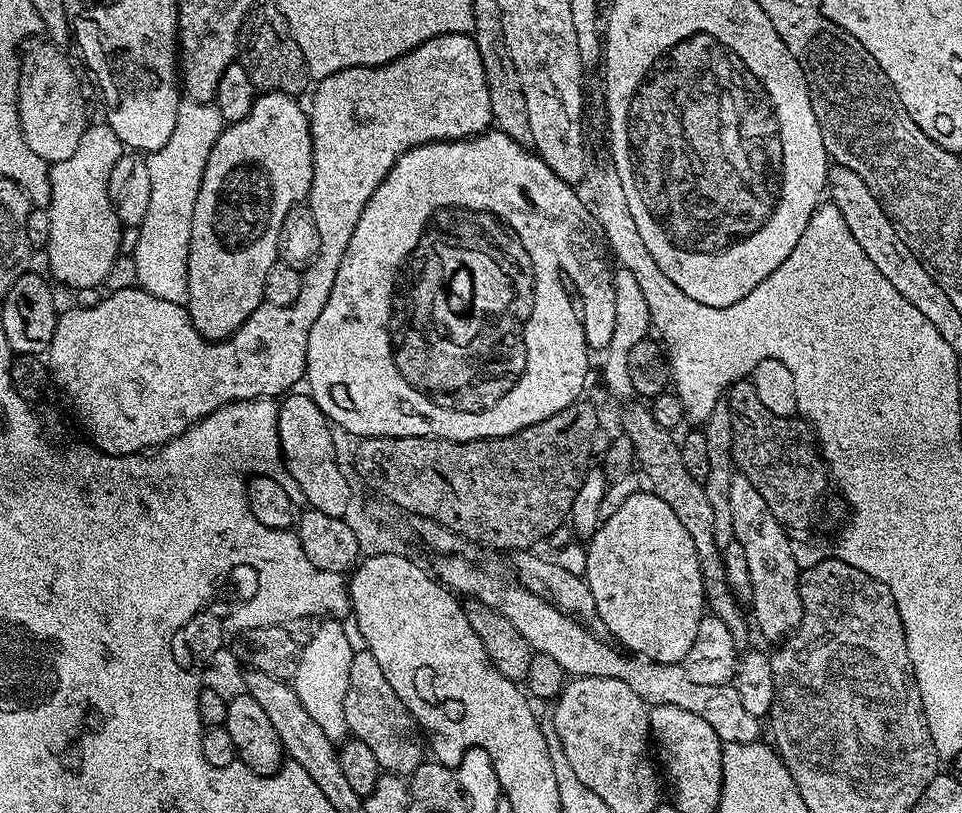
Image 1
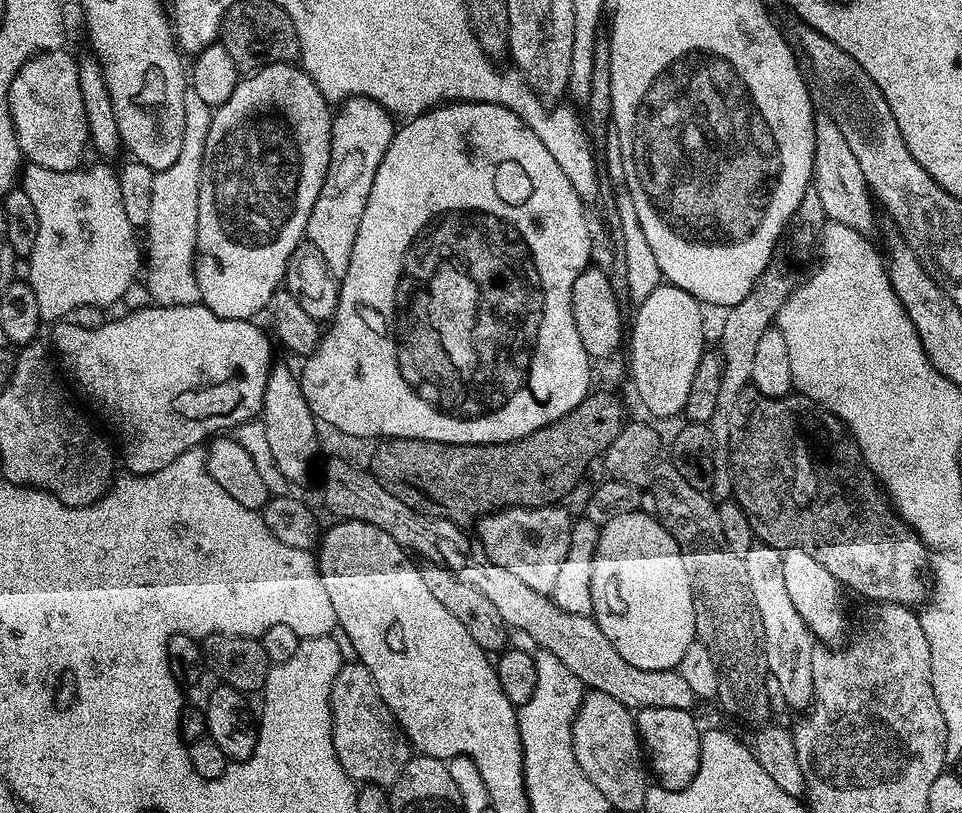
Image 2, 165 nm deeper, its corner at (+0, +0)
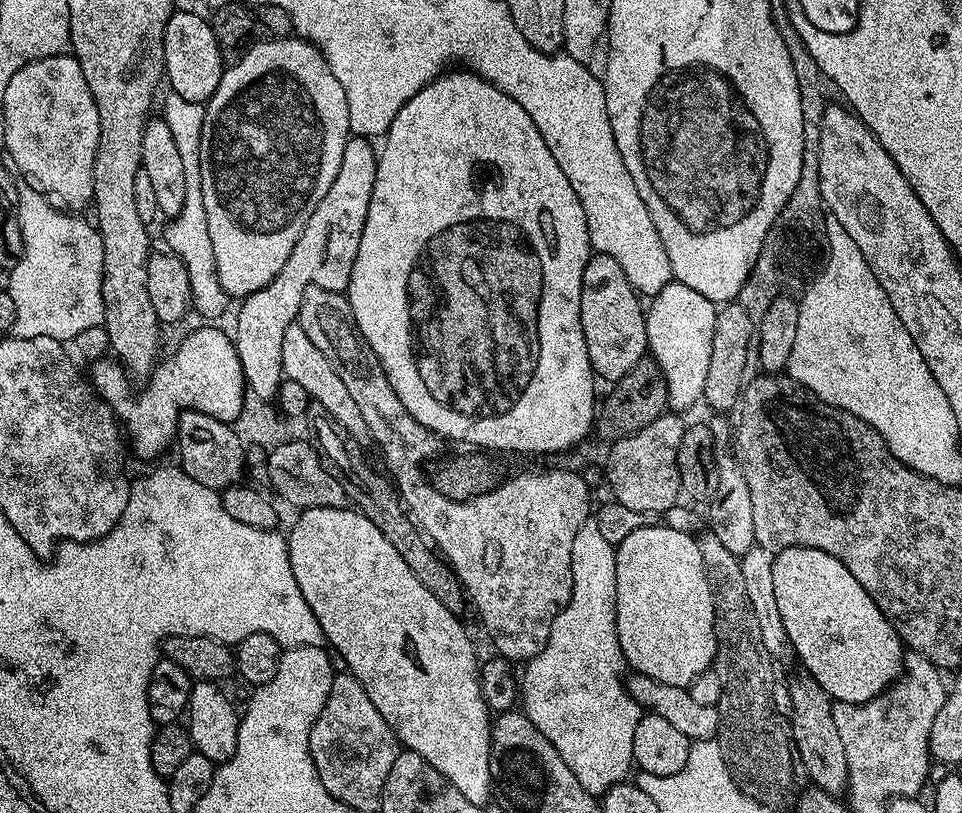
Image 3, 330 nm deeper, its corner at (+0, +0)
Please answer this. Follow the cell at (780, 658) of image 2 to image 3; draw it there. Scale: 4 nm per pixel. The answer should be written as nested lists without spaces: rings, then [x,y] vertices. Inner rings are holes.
[[[812,679],[805,684],[791,685],[793,710],[790,715],[792,737],[796,743],[799,767],[809,776],[811,783],[824,792],[840,794],[848,787],[848,763],[846,750],[842,750],[842,737],[832,717],[833,701]]]

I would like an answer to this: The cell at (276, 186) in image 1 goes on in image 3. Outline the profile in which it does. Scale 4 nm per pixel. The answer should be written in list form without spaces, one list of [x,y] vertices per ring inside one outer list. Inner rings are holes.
[[[295,34],[284,36],[281,40],[267,40],[255,44],[239,60],[225,67],[222,78],[218,82],[218,90],[214,90],[204,110],[200,143],[200,177],[210,242],[214,242],[214,262],[218,270],[218,282],[222,282],[222,290],[226,290],[229,297],[243,298],[262,290],[278,274],[278,270],[286,266],[286,258],[290,258],[290,250],[294,250],[294,242],[298,242],[306,222],[310,222],[310,214],[314,214],[318,202],[326,198],[326,190],[330,190],[330,182],[334,182],[334,178],[338,175],[338,166],[342,166],[342,150],[346,150],[346,142],[349,139],[350,110],[346,106],[346,90],[342,90],[342,82],[334,78],[334,70],[330,70],[320,49],[309,40]]]

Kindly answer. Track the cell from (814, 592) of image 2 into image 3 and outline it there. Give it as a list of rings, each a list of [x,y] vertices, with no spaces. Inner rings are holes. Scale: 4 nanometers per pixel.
[[[781,548],[775,553],[772,569],[774,570],[774,598],[778,601],[778,614],[782,614],[782,626],[788,635],[791,651],[796,651],[797,658],[804,663],[804,668],[808,671],[807,675],[828,697],[836,702],[861,704],[867,700],[873,700],[889,684],[895,684],[900,679],[906,655],[906,648],[900,635],[894,630],[892,623],[884,617],[882,610],[878,610],[874,598],[870,598],[870,594],[866,594],[866,590],[862,590],[862,582],[858,582],[858,578],[854,578],[854,574],[850,574],[850,570],[846,570],[846,566],[842,566],[842,562],[838,562],[838,558],[813,548]]]

